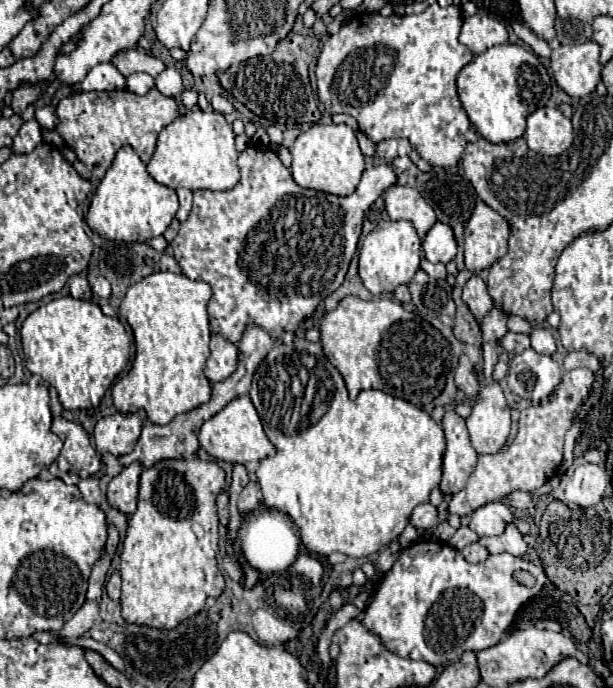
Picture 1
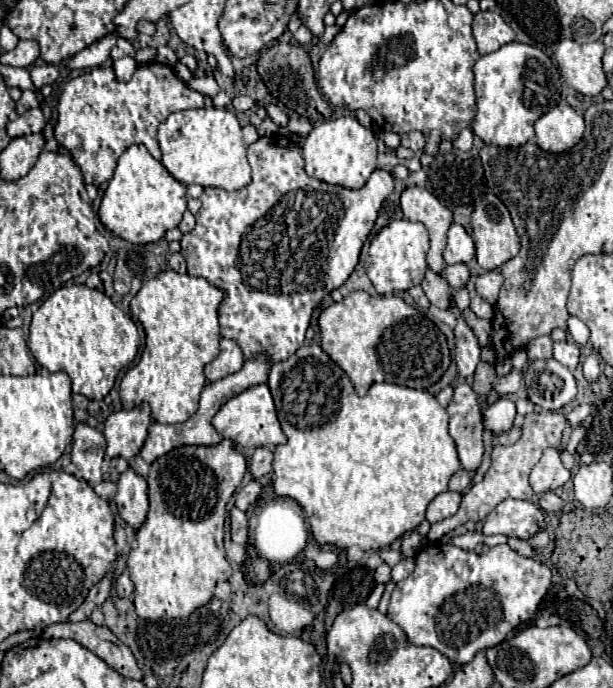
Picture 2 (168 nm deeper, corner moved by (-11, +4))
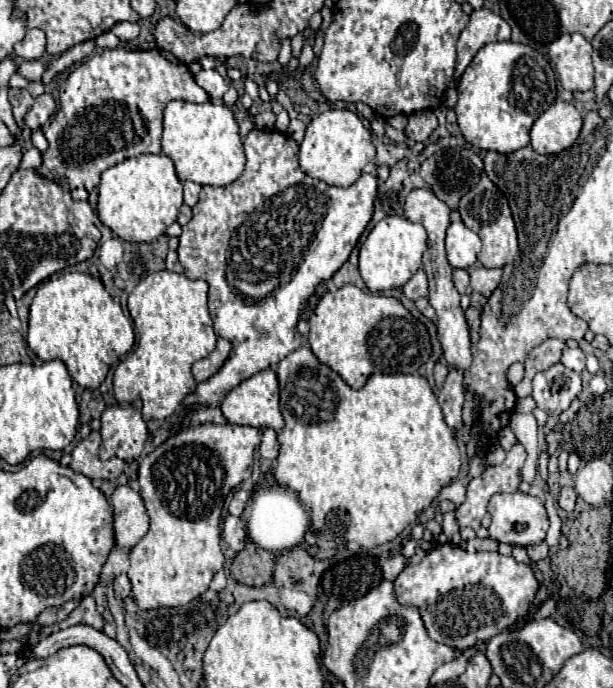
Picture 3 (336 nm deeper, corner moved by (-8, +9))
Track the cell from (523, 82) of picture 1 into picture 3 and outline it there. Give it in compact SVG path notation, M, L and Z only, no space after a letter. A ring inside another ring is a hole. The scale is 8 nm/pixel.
M512 41L488 43L484 45L472 63L466 67L458 81L458 103L454 107L458 117L458 127L464 139L480 149L480 151L496 151L496 153L514 153L530 143L530 129L534 121L554 103L556 99L556 75L550 63L532 47Z

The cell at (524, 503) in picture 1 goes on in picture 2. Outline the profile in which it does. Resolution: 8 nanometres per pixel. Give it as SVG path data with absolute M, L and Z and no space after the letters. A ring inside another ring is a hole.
M545 492L545 494L539 496L539 506L545 512L557 512L557 510L563 508L563 500L555 492Z

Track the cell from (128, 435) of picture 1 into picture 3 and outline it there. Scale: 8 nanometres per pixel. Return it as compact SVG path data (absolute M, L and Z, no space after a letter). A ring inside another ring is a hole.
M108 407L102 413L102 447L100 459L138 459L142 455L144 443L148 439L146 423L140 415L140 409L128 407Z

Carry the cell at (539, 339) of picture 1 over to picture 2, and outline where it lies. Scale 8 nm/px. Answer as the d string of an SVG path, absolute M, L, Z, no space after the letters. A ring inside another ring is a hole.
M571 340L553 342L553 358L559 360L561 364L565 364L569 370L575 370L575 366L579 364L579 348Z

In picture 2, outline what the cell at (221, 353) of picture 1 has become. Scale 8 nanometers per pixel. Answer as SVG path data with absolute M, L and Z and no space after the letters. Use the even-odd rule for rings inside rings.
M221 338L221 354L211 364L205 366L205 376L209 382L215 382L223 376L239 372L243 364L245 364L245 356L237 346L237 342L229 338Z

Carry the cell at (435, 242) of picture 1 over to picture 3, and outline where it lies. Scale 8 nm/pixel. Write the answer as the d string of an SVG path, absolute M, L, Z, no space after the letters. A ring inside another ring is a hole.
M458 210L450 215L450 225L446 233L446 253L454 269L468 269L478 261L480 237L464 225Z

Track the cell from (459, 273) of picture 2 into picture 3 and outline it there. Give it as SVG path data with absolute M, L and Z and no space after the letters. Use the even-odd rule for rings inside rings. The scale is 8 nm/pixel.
M454 269L454 285L456 285L456 289L458 289L460 295L468 295L470 293L470 277L468 277L468 271Z

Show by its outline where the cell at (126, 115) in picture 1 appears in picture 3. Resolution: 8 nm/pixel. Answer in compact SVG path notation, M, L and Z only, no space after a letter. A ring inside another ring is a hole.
M124 47L104 49L92 55L88 61L78 65L60 87L60 107L50 121L56 137L48 139L48 149L42 153L42 165L36 169L42 177L60 183L64 189L74 191L78 187L94 189L100 183L102 171L114 167L130 157L142 153L160 153L162 139L162 111L172 99L184 99L190 103L206 103L208 93L194 81L190 69L178 61L170 51L148 49L148 51L126 51Z

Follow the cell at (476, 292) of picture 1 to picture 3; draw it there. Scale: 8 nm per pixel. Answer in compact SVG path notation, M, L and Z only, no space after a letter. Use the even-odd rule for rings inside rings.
M476 267L470 271L470 285L474 293L480 293L484 297L490 297L492 291L498 287L502 277L502 269L486 269L486 267Z

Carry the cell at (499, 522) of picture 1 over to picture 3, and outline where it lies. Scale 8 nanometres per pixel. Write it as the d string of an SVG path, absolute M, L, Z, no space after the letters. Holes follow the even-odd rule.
M498 493L490 499L488 513L492 515L492 523L488 527L490 537L498 543L518 545L518 547L532 547L544 541L548 531L548 515L544 509L544 503L538 497L526 495L526 493Z

